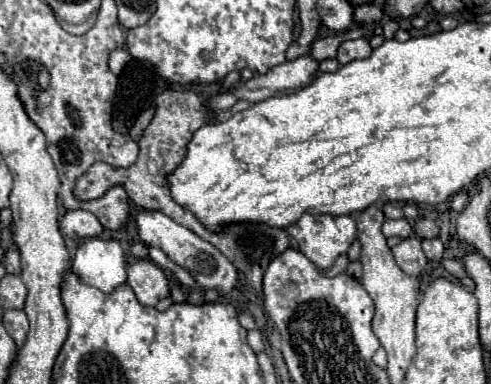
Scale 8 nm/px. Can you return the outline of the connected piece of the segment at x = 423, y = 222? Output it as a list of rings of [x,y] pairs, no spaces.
[[[418,219],[414,225],[414,233],[422,239],[430,239],[430,237],[438,237],[440,229],[432,219]]]

